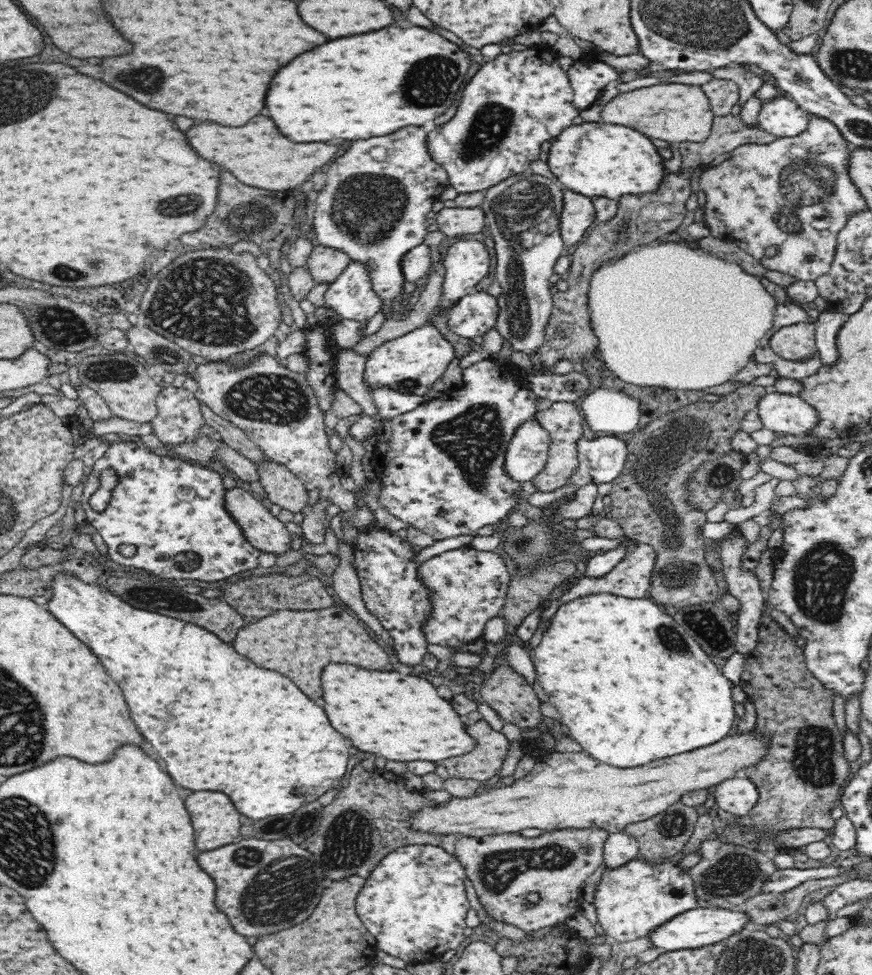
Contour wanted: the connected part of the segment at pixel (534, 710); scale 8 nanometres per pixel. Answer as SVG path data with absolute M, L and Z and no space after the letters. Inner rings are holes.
M509 664L501 665L492 672L485 681L480 695L483 698L483 702L486 702L490 708L493 708L505 723L511 722L522 729L536 728L542 722L541 701L536 696L533 686L528 685Z

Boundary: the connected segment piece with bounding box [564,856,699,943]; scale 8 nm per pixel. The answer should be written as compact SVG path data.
M640 856L617 867L606 867L594 894L598 926L588 921L582 912L565 920L577 936L591 939L604 933L608 939L625 942L646 937L674 916L698 906L694 881L686 869L667 860L645 861Z

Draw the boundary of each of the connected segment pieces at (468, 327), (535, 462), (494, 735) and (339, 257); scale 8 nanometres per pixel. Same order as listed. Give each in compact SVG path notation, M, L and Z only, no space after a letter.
M473 290L464 293L447 313L448 328L462 338L472 339L495 327L499 306L489 293Z
M535 417L516 428L506 449L505 472L519 482L532 480L542 472L547 461L550 435L539 426Z
M484 719L473 725L466 725L465 729L468 734L477 739L477 748L464 756L454 756L440 764L452 777L482 783L500 770L509 752L510 743L500 731L494 731Z
M318 245L312 249L306 266L316 283L332 284L350 264L344 251Z

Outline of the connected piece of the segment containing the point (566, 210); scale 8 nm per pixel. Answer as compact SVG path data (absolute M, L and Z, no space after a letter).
M563 188L563 210L560 221L560 234L566 246L572 246L580 242L586 234L586 230L596 222L596 209L590 201L590 197Z

